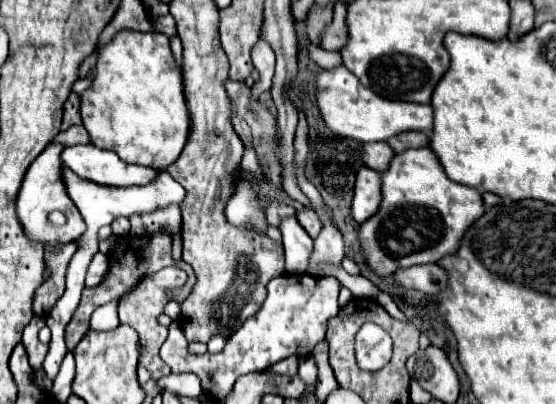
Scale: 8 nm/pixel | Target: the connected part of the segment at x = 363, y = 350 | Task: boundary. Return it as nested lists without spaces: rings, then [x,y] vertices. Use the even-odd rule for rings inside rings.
[[[368,322],[358,330],[354,348],[362,370],[380,370],[392,356],[392,338],[384,328]]]

